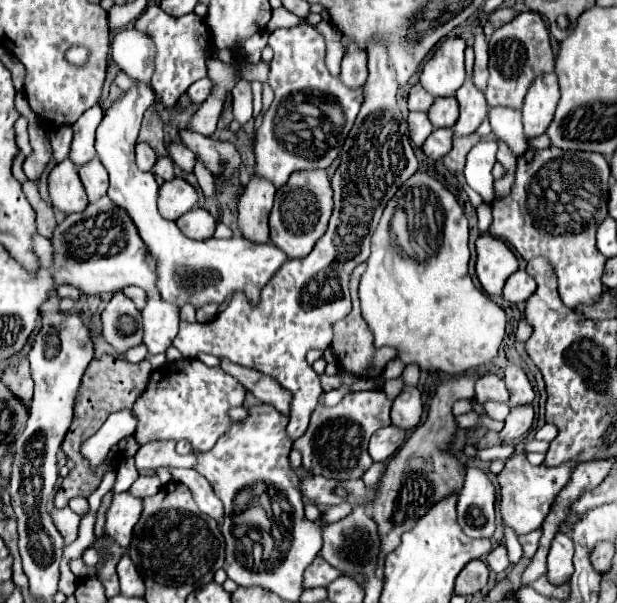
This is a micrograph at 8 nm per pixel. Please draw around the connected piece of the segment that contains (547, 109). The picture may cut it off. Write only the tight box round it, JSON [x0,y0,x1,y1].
[522,73,560,139]

